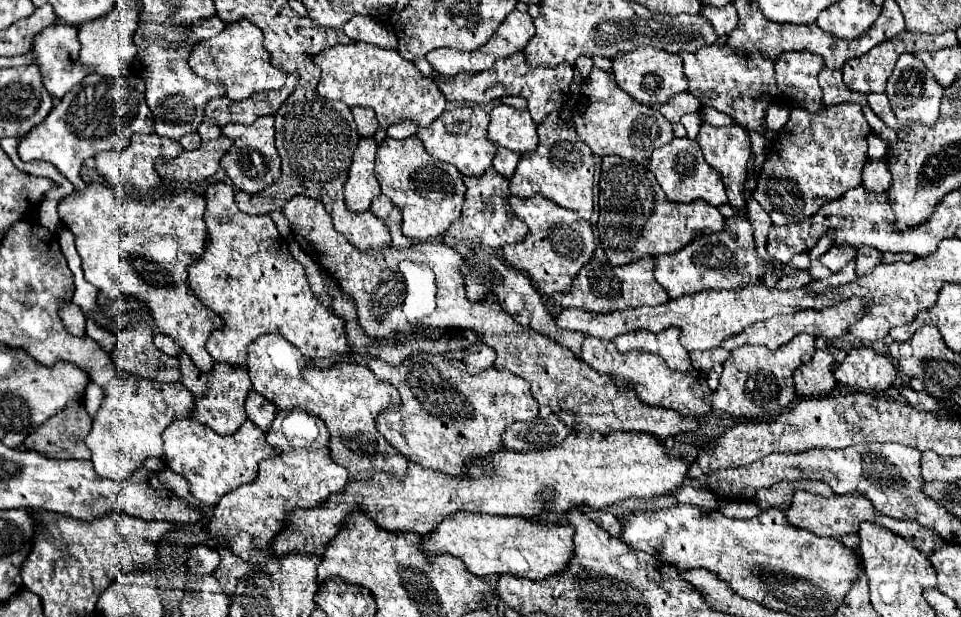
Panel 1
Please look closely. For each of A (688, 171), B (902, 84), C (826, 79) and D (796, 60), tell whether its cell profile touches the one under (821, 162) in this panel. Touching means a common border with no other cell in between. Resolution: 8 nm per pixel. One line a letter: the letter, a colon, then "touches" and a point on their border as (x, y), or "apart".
A: apart
B: apart
C: touches (844, 102)
D: touches (808, 110)

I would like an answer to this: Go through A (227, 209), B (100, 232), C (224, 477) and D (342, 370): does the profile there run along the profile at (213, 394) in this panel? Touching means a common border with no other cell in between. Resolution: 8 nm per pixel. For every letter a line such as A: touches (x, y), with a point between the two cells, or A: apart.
A: touches (231, 364)
B: touches (195, 365)
C: touches (214, 430)
D: touches (250, 379)

